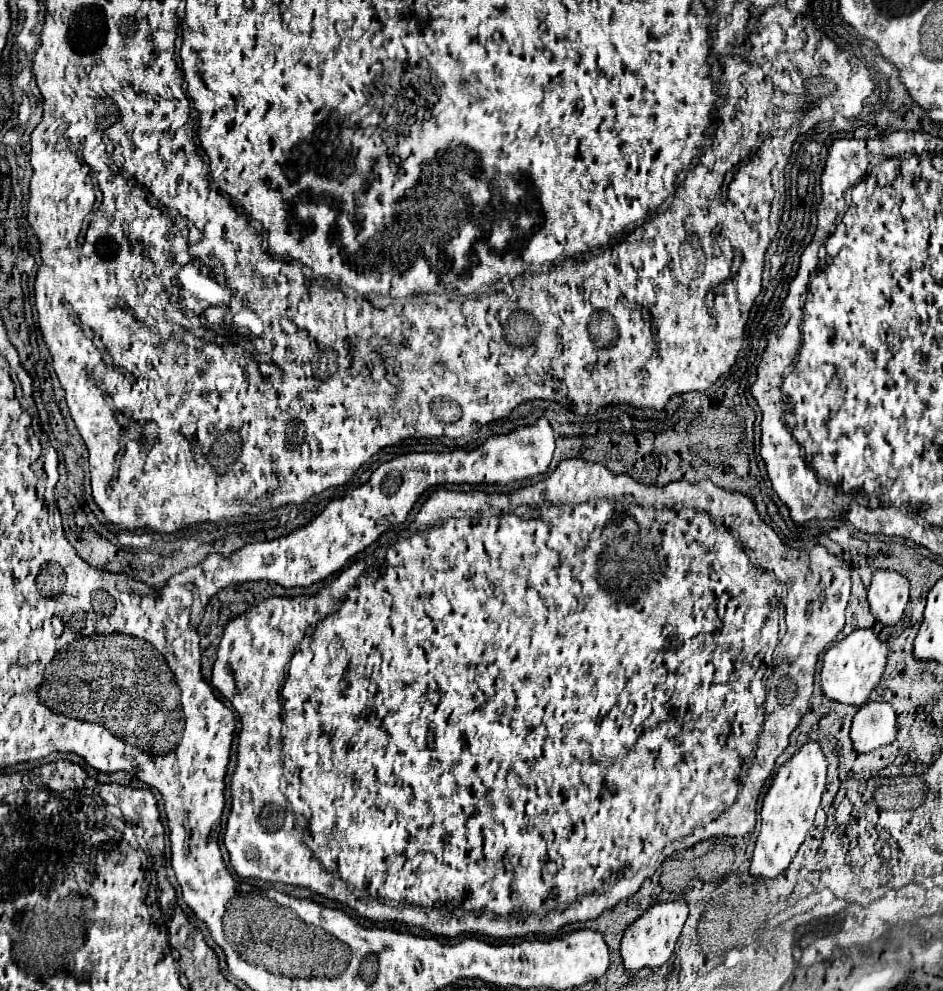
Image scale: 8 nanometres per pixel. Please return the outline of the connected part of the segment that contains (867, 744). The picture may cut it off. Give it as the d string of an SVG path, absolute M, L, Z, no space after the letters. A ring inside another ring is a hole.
M866 702L852 718L850 738L856 752L872 752L896 740L896 712L886 702Z

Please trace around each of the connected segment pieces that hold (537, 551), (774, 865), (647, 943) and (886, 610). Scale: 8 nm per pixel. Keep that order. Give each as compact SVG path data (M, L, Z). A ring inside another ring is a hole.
M582 458L562 460L558 464L558 468L546 480L536 482L536 484L526 486L526 488L518 488L512 494L436 490L428 498L428 502L422 506L422 510L418 512L418 522L412 522L408 526L408 530L384 532L378 538L378 542L382 546L378 544L378 548L374 548L374 552L368 558L358 560L350 568L342 570L316 596L264 600L262 604L258 604L258 606L246 610L244 614L240 614L238 618L234 618L224 628L224 636L222 636L222 642L220 642L220 648L218 648L218 658L216 658L214 670L212 670L212 684L220 690L220 694L224 698L228 698L234 704L234 708L240 712L240 722L242 722L240 742L238 742L238 766L236 766L236 772L232 776L232 786L230 786L230 790L232 790L232 810L230 810L230 816L228 816L224 844L226 844L226 848L230 852L232 868L242 878L258 878L258 880L264 880L264 882L282 882L282 884L308 888L308 890L314 890L314 892L322 894L324 898L342 902L344 906L356 910L364 918L370 918L370 920L376 920L376 922L398 920L398 922L404 922L404 924L426 928L428 932L438 934L438 936L458 936L458 934L466 934L466 932L472 932L472 934L476 932L476 934L494 936L494 938L524 936L524 934L530 934L530 932L550 934L550 932L556 932L562 926L572 924L572 922L594 920L604 910L612 910L618 902L634 896L638 892L638 888L642 886L642 882L646 878L650 878L660 868L660 864L668 856L672 856L674 852L678 852L678 850L682 852L686 848L692 848L694 844L698 844L702 840L708 840L712 836L720 836L720 834L722 836L746 836L748 832L752 832L754 824L756 824L758 794L760 794L764 782L774 772L776 758L786 750L790 734L794 732L800 718L808 710L818 656L838 636L838 632L844 628L844 610L846 610L846 604L848 604L848 598L850 598L850 568L844 564L844 560L830 554L824 546L814 546L812 550L796 550L796 548L790 548L790 546L782 544L780 538L776 536L776 532L772 528L768 528L764 524L764 520L758 516L756 506L748 496L738 494L738 492L722 490L718 486L714 486L712 482L698 482L698 484L672 482L672 484L662 486L662 488L644 486L644 484L636 482L634 478L630 478L626 474L620 474L620 476L612 474L604 464L592 464L592 462L586 462ZM630 508L682 508L682 512L624 512L624 510L630 510ZM630 530L632 530L632 546L614 546L618 536L622 532L630 532ZM744 542L758 542L762 560L758 560L758 556L754 556L752 550L746 550L746 546L743 546ZM534 914L544 916L544 920L534 920Z
M818 742L804 744L798 754L782 768L778 768L772 788L762 802L762 828L750 860L750 874L760 878L778 878L788 870L792 858L802 846L808 830L812 828L816 808L820 806L822 792L826 790L826 760Z
M664 902L650 906L632 926L628 926L622 938L620 954L624 960L624 970L628 974L636 974L640 968L658 968L664 962L668 962L686 918L688 918L688 906L684 902Z
M876 570L868 588L870 612L882 624L898 624L908 604L910 582L894 570Z

